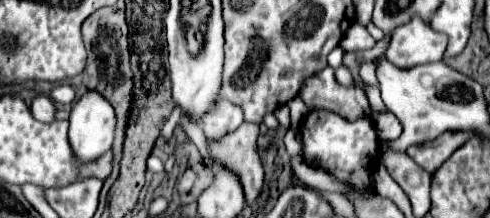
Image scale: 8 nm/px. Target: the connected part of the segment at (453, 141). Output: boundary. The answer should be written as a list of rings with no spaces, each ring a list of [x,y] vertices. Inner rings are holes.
[[[473,130],[463,132],[443,132],[435,140],[423,142],[421,146],[409,146],[407,154],[429,174],[433,174],[457,148],[461,148],[469,138],[473,138]]]

